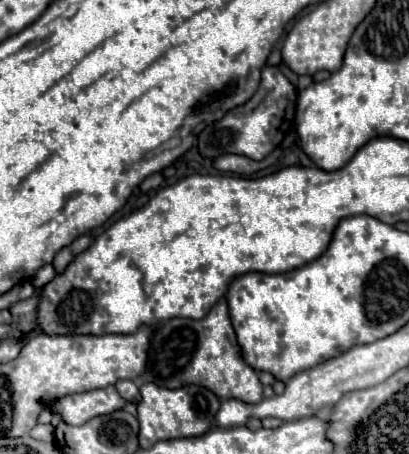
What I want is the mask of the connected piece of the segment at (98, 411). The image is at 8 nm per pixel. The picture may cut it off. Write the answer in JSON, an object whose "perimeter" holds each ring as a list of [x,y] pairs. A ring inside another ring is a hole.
{"perimeter":[[[107,386],[93,392],[83,392],[83,394],[71,394],[55,402],[55,408],[61,412],[63,422],[75,424],[75,426],[85,424],[95,416],[121,410],[123,406],[125,406],[125,400],[119,396],[115,386]]]}

